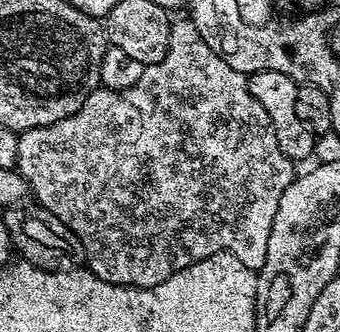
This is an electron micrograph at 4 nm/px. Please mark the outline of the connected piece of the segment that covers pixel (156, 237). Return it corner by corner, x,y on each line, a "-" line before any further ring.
189,19
177,22
170,34
168,55
155,65
147,65
144,75
132,87
119,93
114,89
97,88
84,99
84,107
76,111
76,115
68,115
60,123
52,123
48,127
36,127
18,134
17,170
25,179
33,200
47,209
64,227
68,227
80,239
86,249
85,264
90,272
95,273
113,285
131,285
137,289
156,287
164,283
176,271
188,267
192,263
202,261
214,253
231,253
244,263
244,267
259,270
264,267
264,255
268,255
268,235
272,235
272,219
276,219
276,207
280,207
280,195
289,187
296,176
295,162
289,161
280,151
280,143
276,143
276,131
272,131
272,123
268,119
268,111
256,103
250,90
247,74
236,71
224,63
224,59
208,43
204,43
203,32
199,26

